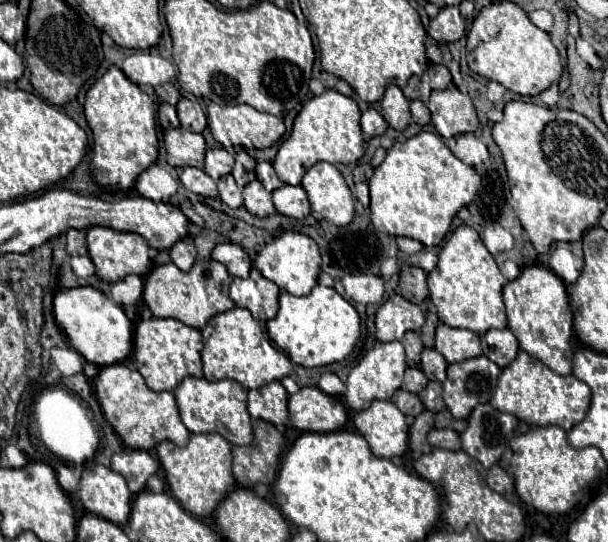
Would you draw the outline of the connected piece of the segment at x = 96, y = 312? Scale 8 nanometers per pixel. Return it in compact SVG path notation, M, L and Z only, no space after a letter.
M94 287L62 289L54 297L54 317L58 327L66 333L70 347L82 353L88 363L120 363L132 349L132 323L124 315L124 309Z

